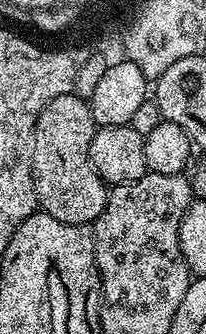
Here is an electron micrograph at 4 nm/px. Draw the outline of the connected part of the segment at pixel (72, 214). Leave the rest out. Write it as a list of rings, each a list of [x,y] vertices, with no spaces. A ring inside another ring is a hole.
[[[75,93],[56,96],[36,120],[32,148],[34,191],[45,214],[64,220],[64,224],[93,224],[100,212],[104,212],[108,187],[90,163],[90,145],[95,129],[89,101]]]

